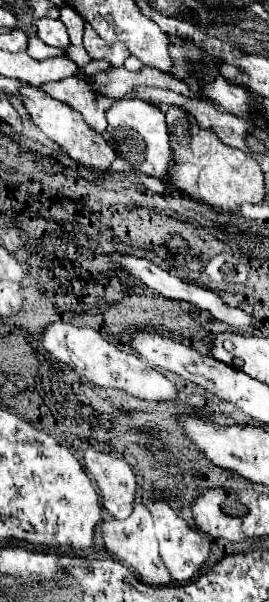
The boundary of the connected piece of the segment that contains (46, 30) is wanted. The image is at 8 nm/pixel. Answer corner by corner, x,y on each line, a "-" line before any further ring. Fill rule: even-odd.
50,17
38,19
36,27
38,27
38,37
46,45
50,45
50,47
68,47
70,45
66,27
60,19
50,19

